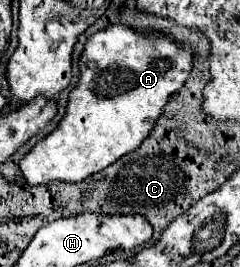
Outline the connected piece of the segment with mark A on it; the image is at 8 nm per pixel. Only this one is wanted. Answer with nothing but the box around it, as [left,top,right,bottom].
[19,24,193,186]

